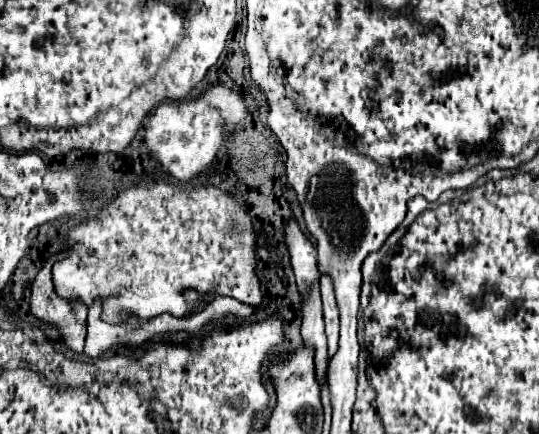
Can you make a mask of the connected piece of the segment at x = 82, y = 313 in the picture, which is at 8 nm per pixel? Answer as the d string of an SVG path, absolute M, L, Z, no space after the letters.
M64 253L50 257L50 261L44 265L44 269L38 271L38 275L32 283L30 309L38 319L58 325L64 343L72 351L82 353L84 337L86 337L86 311L88 311L88 307L80 299L60 297L52 285L54 283L52 281L52 265L64 257L66 257Z

